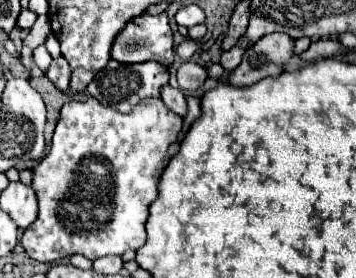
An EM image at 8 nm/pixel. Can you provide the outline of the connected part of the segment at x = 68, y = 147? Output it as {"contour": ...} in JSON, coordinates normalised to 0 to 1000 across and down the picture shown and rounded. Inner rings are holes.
{"contour":[[[242,356],[242,363],[191,363],[180,371],[174,399],[169,399],[169,428],[163,428],[163,450],[157,450],[157,471],[152,471],[152,493],[146,493],[146,522],[140,522],[140,543],[124,558],[118,579],[101,586],[101,601],[90,608],[96,615],[96,651],[90,651],[90,680],[101,687],[101,709],[107,709],[107,737],[112,737],[112,759],[107,759],[107,788],[62,838],[62,888],[67,903],[101,932],[101,939],[157,939],[157,932],[174,932],[174,924],[197,924],[197,917],[213,917],[213,910],[230,910],[236,924],[247,932],[275,932],[275,924],[292,924],[292,917],[348,917],[354,903],[365,896],[393,896],[404,874],[410,874],[410,788],[416,788],[416,745],[421,730],[444,709],[444,658],[449,658],[449,594],[455,579],[466,572],[472,558],[472,529],[483,507],[500,500],[500,478],[511,464],[511,421],[494,414],[489,399],[478,399],[455,356],[404,356],[393,363],[360,414],[348,406],[326,406],[315,399],[315,385],[287,385],[270,356]]]}

